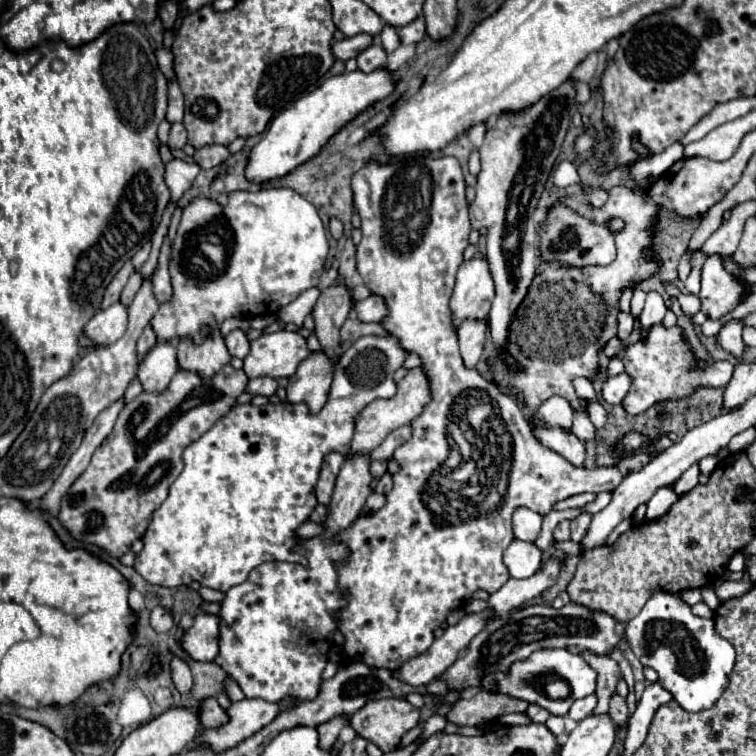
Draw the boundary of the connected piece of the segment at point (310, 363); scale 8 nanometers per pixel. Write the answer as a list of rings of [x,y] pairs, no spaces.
[[[315,352],[297,366],[297,372],[287,384],[287,402],[307,404],[311,414],[317,414],[329,396],[335,364],[323,354]]]

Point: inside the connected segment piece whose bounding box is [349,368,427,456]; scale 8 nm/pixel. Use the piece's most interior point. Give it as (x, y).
(376, 420)

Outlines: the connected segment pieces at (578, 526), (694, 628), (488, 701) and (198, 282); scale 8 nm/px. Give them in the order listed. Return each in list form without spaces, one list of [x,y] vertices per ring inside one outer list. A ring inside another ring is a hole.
[[[581,514],[575,520],[571,520],[571,540],[573,542],[579,542],[583,538],[589,522],[591,522],[591,514]]]
[[[665,590],[653,592],[643,610],[625,628],[631,650],[643,666],[651,666],[659,674],[659,684],[673,694],[673,700],[687,712],[711,708],[727,686],[733,670],[735,650],[719,636],[711,618],[691,614],[691,608]]]
[[[479,690],[473,698],[459,700],[445,718],[457,726],[483,726],[503,714],[525,712],[527,706],[527,702],[515,702],[515,698],[499,698],[499,694]]]
[[[261,188],[257,192],[237,190],[229,192],[225,200],[193,198],[183,208],[183,218],[177,230],[177,238],[171,246],[169,272],[171,272],[173,296],[167,302],[159,304],[157,314],[151,318],[151,328],[157,340],[161,342],[189,338],[193,344],[201,344],[209,338],[213,330],[219,330],[223,320],[227,318],[253,318],[253,316],[277,314],[279,308],[293,302],[301,292],[319,286],[319,276],[325,270],[327,254],[329,254],[329,242],[315,206],[291,188]],[[215,214],[223,214],[227,222],[231,222],[233,230],[233,252],[229,256],[225,270],[217,270],[201,252],[189,254],[185,250],[185,234],[207,226],[211,218],[215,218]]]

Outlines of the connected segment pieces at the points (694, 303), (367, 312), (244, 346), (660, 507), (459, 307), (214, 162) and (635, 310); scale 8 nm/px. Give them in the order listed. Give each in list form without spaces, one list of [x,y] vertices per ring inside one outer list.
[[[677,294],[677,300],[679,300],[681,310],[683,310],[685,316],[691,318],[693,314],[697,314],[697,310],[699,310],[699,298],[697,296],[693,296],[693,294]]]
[[[371,294],[365,300],[355,300],[355,310],[357,310],[357,318],[361,322],[381,322],[387,316],[387,306],[383,302],[381,296]]]
[[[233,330],[227,338],[225,338],[227,350],[231,356],[235,358],[245,358],[249,354],[249,340],[241,330]]]
[[[673,488],[669,490],[657,490],[653,494],[653,498],[647,502],[647,514],[645,514],[645,520],[653,522],[653,520],[659,520],[661,516],[665,516],[669,512],[669,508],[679,500],[679,496],[675,494]]]
[[[473,258],[463,262],[457,272],[453,296],[449,300],[451,324],[457,330],[465,320],[485,320],[495,296],[487,260]]]
[[[209,144],[209,146],[197,148],[195,154],[193,154],[193,160],[195,160],[203,170],[209,170],[209,168],[215,168],[215,166],[223,164],[229,156],[231,156],[231,154],[229,154],[229,148],[227,148],[227,146]]]
[[[639,288],[634,289],[631,300],[631,314],[634,318],[639,314],[639,310],[643,310],[645,304],[645,292]]]

